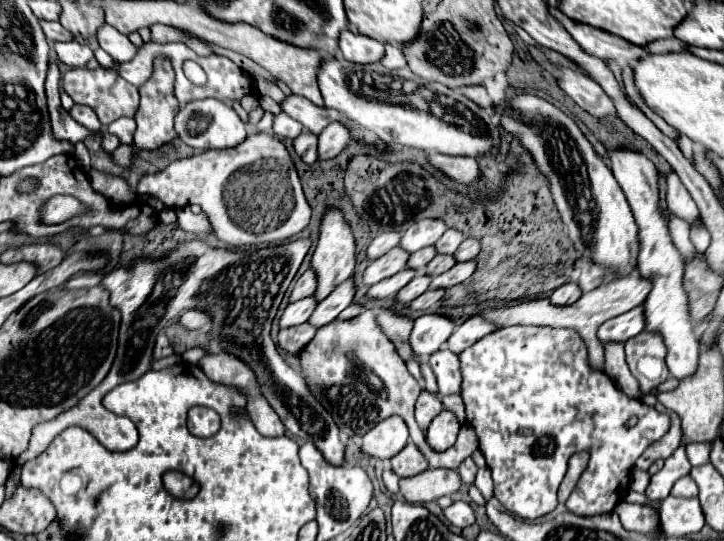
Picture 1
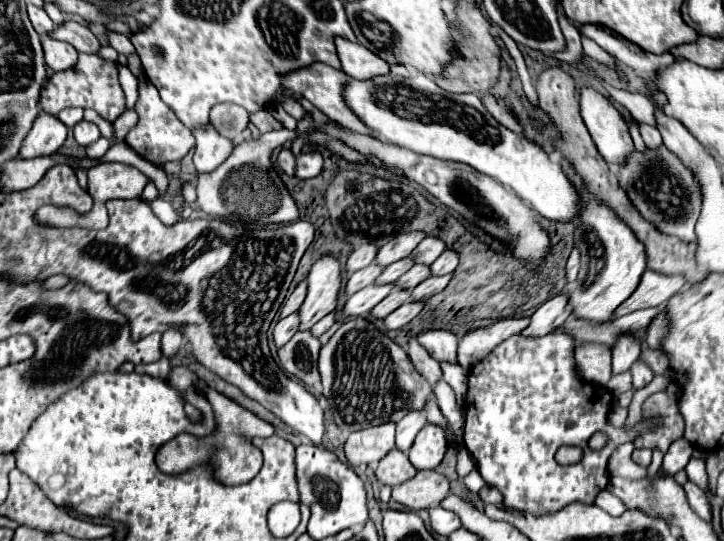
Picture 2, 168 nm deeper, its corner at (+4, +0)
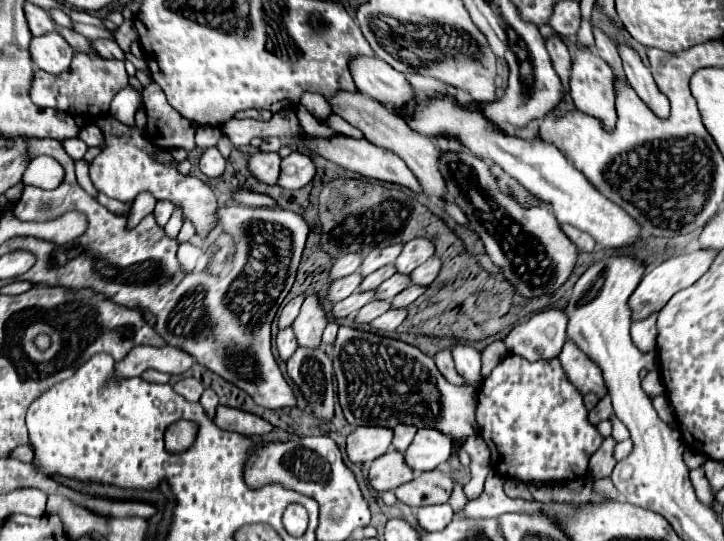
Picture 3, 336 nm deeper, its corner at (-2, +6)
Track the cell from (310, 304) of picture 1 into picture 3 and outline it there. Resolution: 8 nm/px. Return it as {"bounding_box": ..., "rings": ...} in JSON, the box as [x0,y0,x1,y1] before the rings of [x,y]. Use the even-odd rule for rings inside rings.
{"bounding_box":[276,326,298,360],"rings":[[[288,326],[288,328],[284,328],[284,330],[278,332],[278,336],[276,336],[276,346],[278,346],[278,354],[280,354],[282,360],[288,360],[288,358],[294,354],[294,350],[298,348],[298,342],[296,342],[296,338],[294,338],[292,326]]]}

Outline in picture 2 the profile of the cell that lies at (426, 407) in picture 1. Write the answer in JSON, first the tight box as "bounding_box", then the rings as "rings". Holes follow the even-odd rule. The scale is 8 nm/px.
{"bounding_box":[396,412,426,454],"rings":[[[410,412],[396,424],[396,448],[402,450],[404,454],[410,450],[416,434],[422,430],[426,424],[426,414],[424,412]]]}

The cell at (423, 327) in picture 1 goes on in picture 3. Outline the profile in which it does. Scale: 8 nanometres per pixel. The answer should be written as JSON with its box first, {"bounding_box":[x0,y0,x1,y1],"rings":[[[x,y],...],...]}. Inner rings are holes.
{"bounding_box":[452,342,482,388],"rings":[[[456,342],[452,348],[452,358],[454,358],[454,366],[456,370],[464,376],[464,380],[468,384],[472,384],[474,388],[480,386],[480,380],[482,380],[482,374],[480,374],[480,352],[474,350],[472,346],[468,344],[462,344],[462,342]]]}

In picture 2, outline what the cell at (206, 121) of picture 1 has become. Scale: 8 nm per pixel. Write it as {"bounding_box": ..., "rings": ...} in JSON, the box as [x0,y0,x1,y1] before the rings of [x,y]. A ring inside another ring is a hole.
{"bounding_box":[194,124,234,174],"rings":[[[212,124],[204,126],[202,130],[194,130],[196,136],[196,148],[194,148],[194,166],[200,174],[212,172],[214,168],[218,168],[232,152],[234,144],[220,136]]]}

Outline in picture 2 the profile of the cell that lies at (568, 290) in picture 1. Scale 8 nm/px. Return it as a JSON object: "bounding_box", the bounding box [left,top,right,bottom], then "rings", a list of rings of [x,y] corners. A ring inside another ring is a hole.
{"bounding_box":[520,294,570,338],"rings":[[[558,294],[554,298],[550,298],[548,302],[544,302],[532,316],[530,316],[530,324],[520,332],[526,338],[538,338],[538,336],[546,336],[556,332],[566,318],[570,316],[570,308],[568,308],[568,296]]]}

